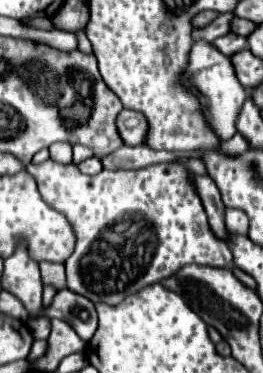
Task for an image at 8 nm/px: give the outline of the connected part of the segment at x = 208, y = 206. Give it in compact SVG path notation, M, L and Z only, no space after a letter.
M190 174L190 180L204 204L204 210L208 214L210 228L216 232L218 238L224 238L224 204L220 198L220 190L216 188L214 180L210 176L200 176L200 174Z

